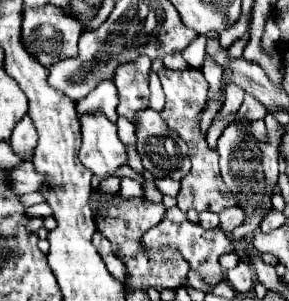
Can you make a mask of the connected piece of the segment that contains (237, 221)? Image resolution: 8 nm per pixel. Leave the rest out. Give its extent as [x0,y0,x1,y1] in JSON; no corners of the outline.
[218,206,246,234]

